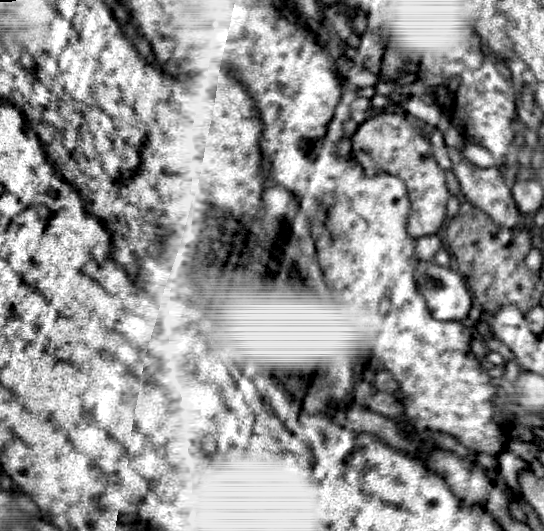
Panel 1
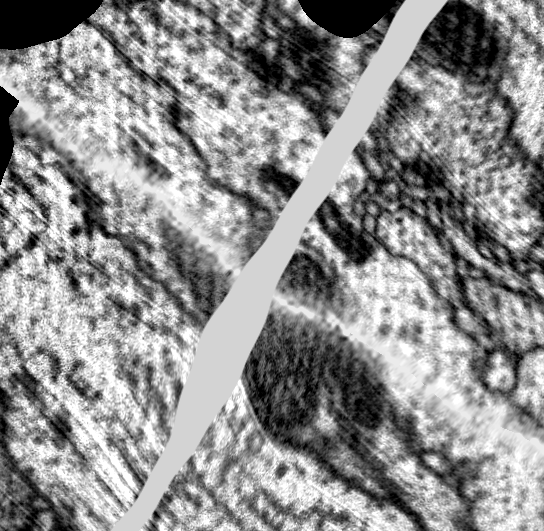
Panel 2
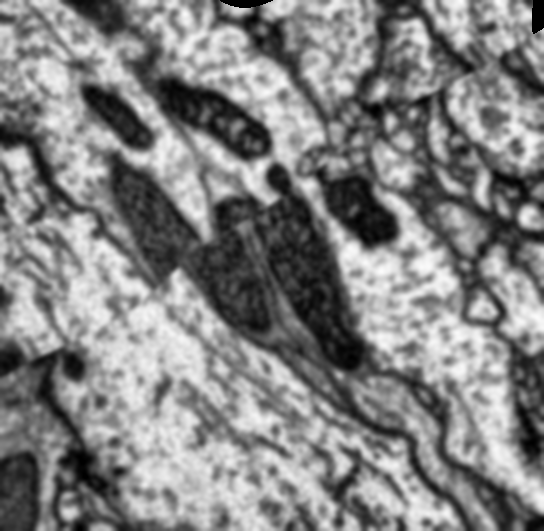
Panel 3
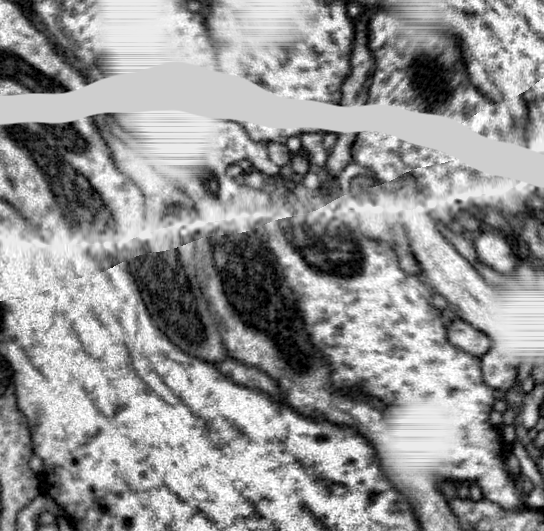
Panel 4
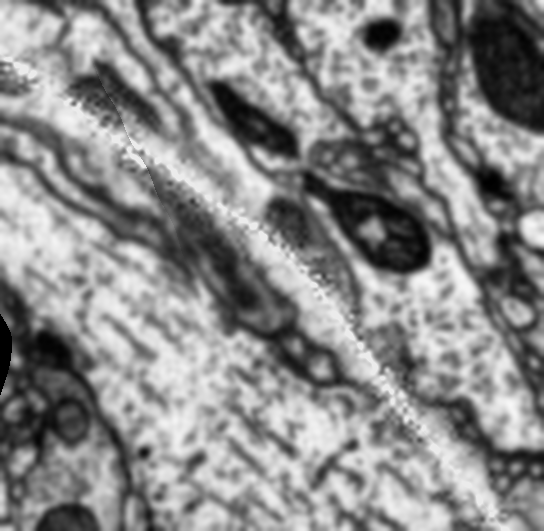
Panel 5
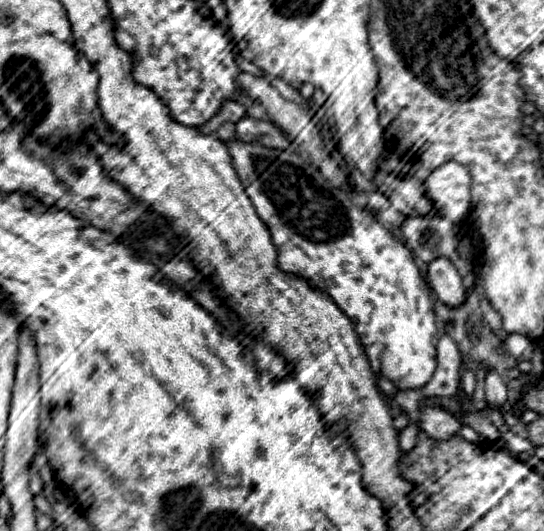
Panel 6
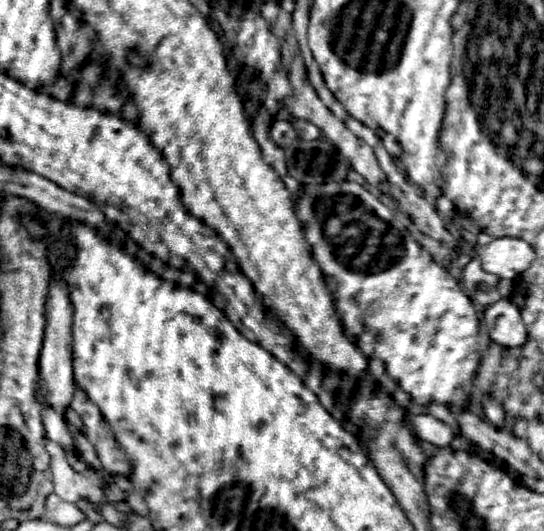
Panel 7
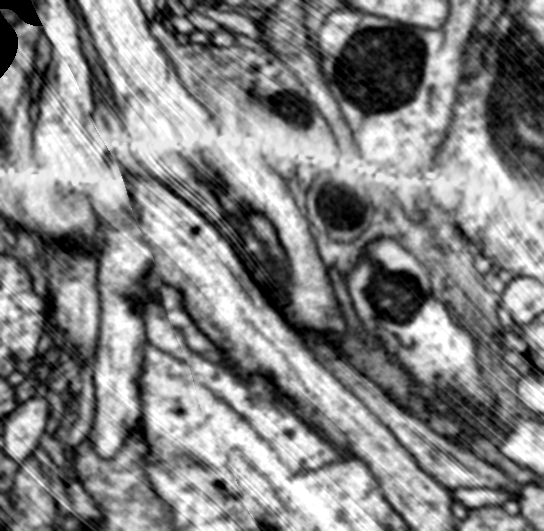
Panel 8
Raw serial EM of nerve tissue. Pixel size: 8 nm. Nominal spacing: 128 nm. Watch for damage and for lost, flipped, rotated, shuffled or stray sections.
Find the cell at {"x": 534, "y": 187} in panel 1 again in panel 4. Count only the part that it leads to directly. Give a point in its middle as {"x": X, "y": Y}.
{"x": 495, "y": 249}

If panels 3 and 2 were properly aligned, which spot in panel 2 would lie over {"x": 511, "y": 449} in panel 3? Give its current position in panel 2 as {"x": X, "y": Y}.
{"x": 543, "y": 530}

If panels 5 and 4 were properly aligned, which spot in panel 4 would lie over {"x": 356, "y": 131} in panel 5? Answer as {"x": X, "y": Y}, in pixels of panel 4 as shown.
{"x": 258, "y": 151}

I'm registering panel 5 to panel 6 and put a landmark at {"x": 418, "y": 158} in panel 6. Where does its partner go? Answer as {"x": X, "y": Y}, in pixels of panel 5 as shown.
{"x": 505, "y": 200}

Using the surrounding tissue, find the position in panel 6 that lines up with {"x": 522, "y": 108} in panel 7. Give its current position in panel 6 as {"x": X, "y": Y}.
{"x": 447, "y": 55}

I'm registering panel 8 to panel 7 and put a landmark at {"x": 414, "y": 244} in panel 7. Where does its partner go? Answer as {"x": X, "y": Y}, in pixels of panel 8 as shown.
{"x": 437, "y": 286}

